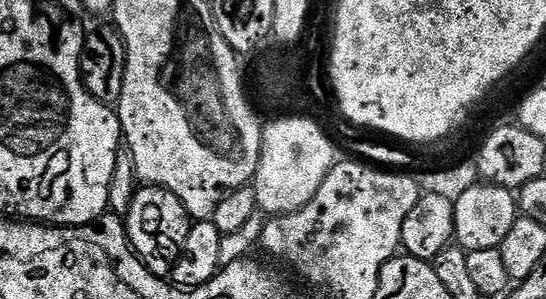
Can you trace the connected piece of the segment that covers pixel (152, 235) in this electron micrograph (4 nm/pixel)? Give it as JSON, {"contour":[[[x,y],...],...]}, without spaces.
{"contour":[[[144,185],[137,188],[134,199],[130,203],[126,214],[126,235],[130,239],[131,248],[137,257],[148,266],[148,269],[155,277],[167,278],[172,272],[172,268],[178,263],[178,259],[184,250],[186,235],[192,230],[193,218],[188,216],[186,207],[170,191],[160,189],[156,185]]]}

